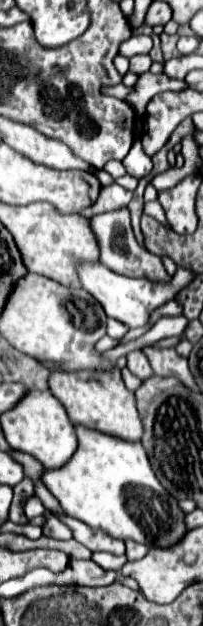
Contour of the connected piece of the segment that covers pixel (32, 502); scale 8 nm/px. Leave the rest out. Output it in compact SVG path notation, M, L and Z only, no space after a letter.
M29 497L27 499L27 503L25 503L25 515L27 515L27 519L33 519L33 517L39 517L39 515L43 515L43 511L45 511L45 507L43 507L43 503L39 501L39 497Z

